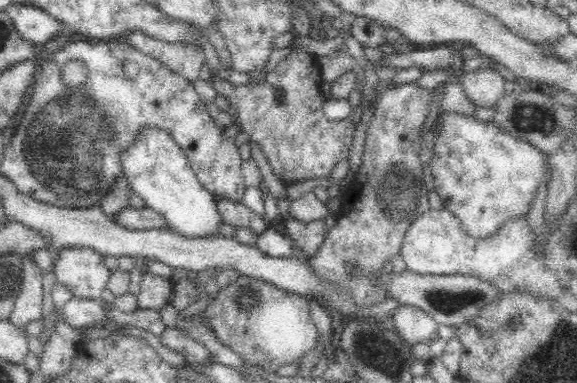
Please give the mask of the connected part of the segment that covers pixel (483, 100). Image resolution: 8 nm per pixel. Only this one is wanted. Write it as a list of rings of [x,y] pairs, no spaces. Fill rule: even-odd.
[[[480,69],[476,72],[464,73],[460,86],[466,98],[476,106],[492,107],[505,93],[505,79],[496,70]]]

